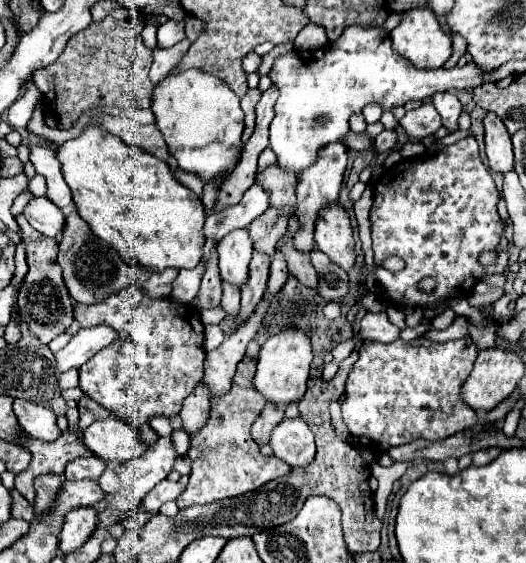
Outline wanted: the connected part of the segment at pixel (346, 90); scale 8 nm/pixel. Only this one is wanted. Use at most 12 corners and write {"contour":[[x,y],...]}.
{"contour":[[381,27],[275,59],[271,149],[303,171],[367,103],[473,91],[473,61],[421,71]]}

